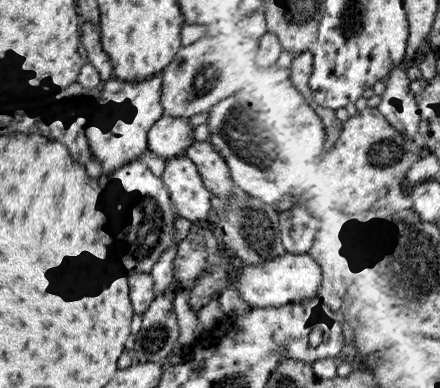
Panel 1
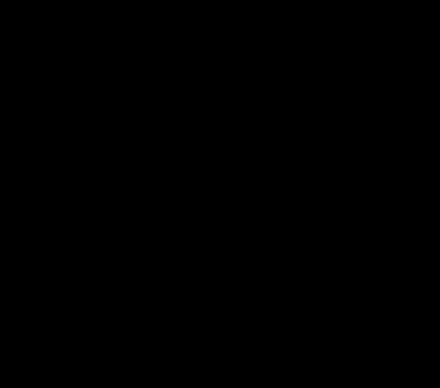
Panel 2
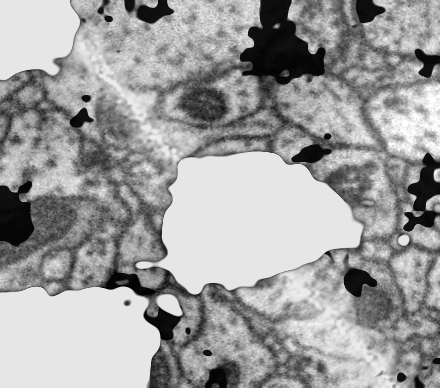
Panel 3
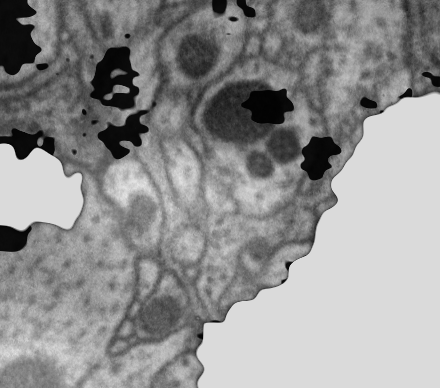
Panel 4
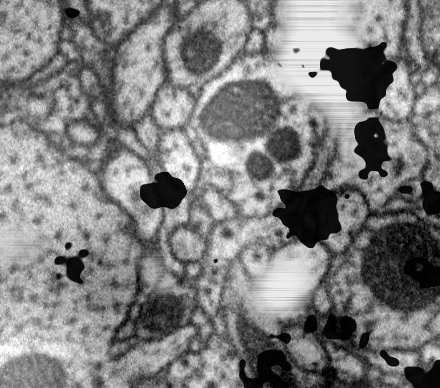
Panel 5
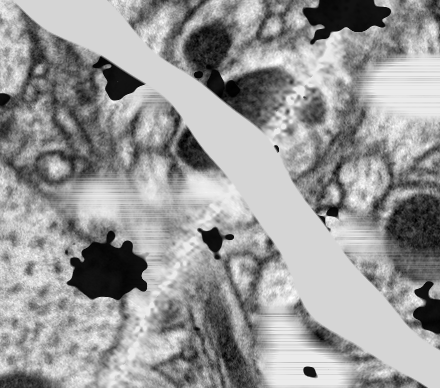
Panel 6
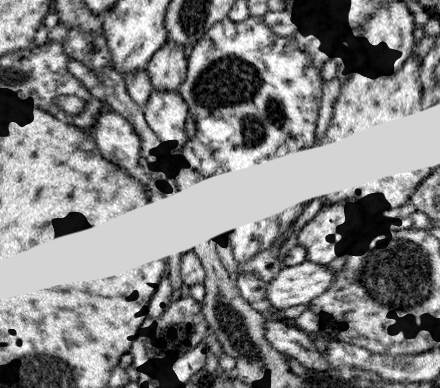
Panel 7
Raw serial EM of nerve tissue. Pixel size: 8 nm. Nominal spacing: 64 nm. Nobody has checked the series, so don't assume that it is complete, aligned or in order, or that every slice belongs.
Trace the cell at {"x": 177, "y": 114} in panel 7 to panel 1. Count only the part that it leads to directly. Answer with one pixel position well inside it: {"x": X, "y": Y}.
{"x": 189, "y": 196}

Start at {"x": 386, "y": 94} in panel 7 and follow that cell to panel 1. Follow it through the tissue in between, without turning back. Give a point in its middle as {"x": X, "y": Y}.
{"x": 367, "y": 160}

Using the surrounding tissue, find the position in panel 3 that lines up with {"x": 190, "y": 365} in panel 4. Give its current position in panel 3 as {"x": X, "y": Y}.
{"x": 66, "y": 143}

